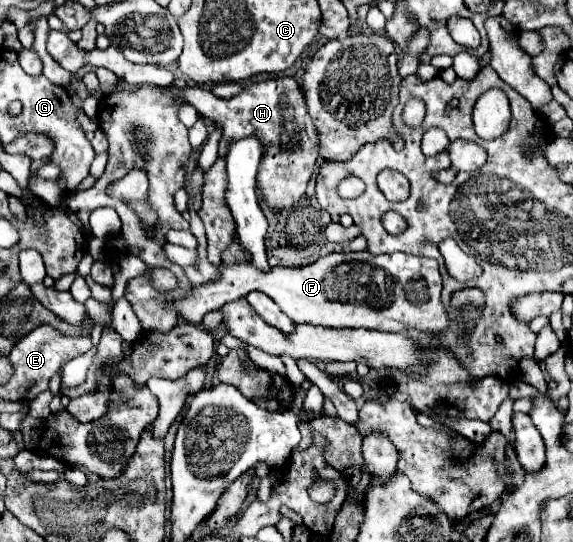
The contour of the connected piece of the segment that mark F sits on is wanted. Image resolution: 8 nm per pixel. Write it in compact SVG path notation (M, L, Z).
M368 251L330 253L322 257L320 261L306 265L306 267L274 267L270 273L260 273L252 269L252 265L248 263L236 263L232 267L220 265L220 271L222 271L222 277L218 281L192 289L186 297L178 299L176 307L180 311L180 319L200 325L202 317L208 311L220 309L222 305L230 301L246 297L250 291L262 291L268 297L272 297L294 323L310 323L310 325L322 325L322 327L334 327L334 329L364 327L364 329L376 329L376 331L388 331L388 333L420 331L428 335L442 333L450 325L448 313L440 301L438 263L426 257L416 257L416 255L406 255L406 253L386 253L382 259L380 255L372 255Z

